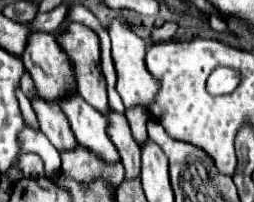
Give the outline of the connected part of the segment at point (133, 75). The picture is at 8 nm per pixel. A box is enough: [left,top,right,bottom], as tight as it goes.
[109,19,161,115]

